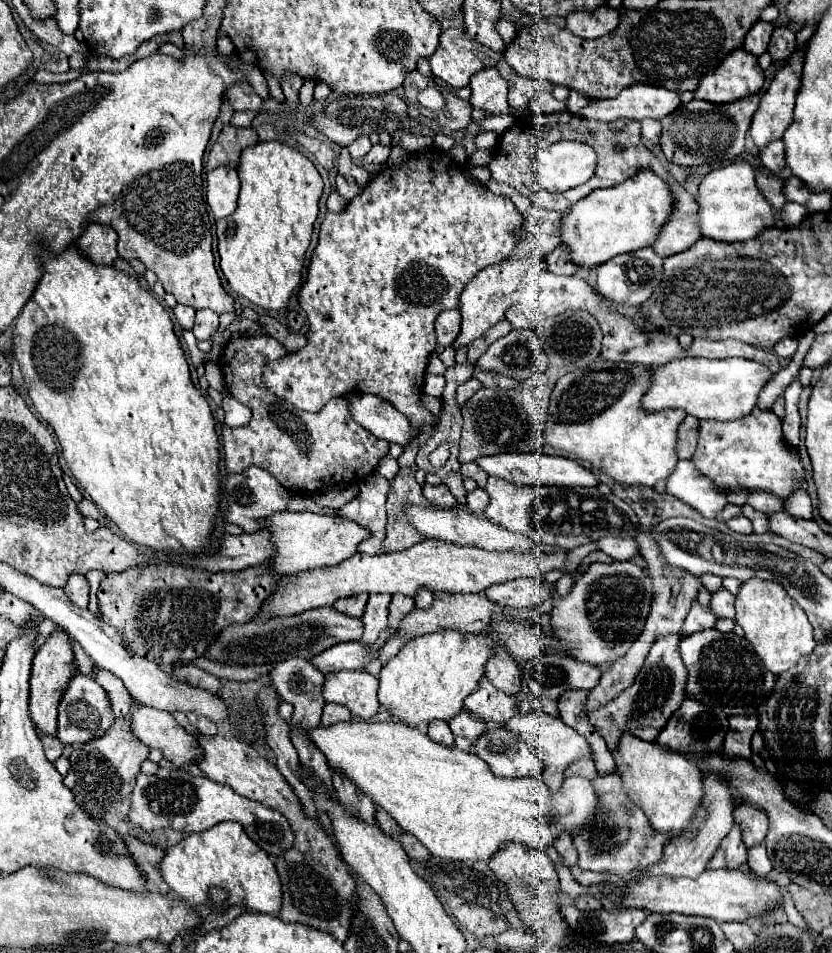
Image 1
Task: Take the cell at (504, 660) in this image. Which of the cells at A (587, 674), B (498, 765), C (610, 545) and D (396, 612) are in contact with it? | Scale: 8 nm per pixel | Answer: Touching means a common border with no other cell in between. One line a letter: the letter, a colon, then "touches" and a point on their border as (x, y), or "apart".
A: touches (520, 674)
B: apart
C: apart
D: apart

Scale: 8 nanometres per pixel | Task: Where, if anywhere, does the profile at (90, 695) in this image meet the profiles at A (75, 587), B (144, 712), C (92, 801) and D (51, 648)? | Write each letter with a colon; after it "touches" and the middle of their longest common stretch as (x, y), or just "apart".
A: apart
B: apart
C: touches (96, 737)
D: touches (59, 702)

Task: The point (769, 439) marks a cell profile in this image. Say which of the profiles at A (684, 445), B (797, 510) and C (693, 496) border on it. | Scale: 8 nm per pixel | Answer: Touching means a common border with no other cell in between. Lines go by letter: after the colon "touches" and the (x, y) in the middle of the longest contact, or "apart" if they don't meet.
A: touches (698, 438)
B: touches (794, 491)
C: touches (706, 476)

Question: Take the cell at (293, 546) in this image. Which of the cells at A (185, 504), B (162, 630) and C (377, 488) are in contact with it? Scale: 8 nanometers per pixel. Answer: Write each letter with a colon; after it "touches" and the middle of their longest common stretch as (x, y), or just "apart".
A: apart
B: touches (274, 569)
C: touches (361, 525)

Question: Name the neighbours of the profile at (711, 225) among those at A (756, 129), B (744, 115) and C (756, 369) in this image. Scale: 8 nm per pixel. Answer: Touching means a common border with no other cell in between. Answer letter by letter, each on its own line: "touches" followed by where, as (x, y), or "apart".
A: apart
B: touches (727, 164)
C: apart

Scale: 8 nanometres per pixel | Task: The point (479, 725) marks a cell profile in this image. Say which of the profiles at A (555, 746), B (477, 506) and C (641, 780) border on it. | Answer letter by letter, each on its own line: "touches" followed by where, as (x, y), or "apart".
A: apart
B: apart
C: apart

